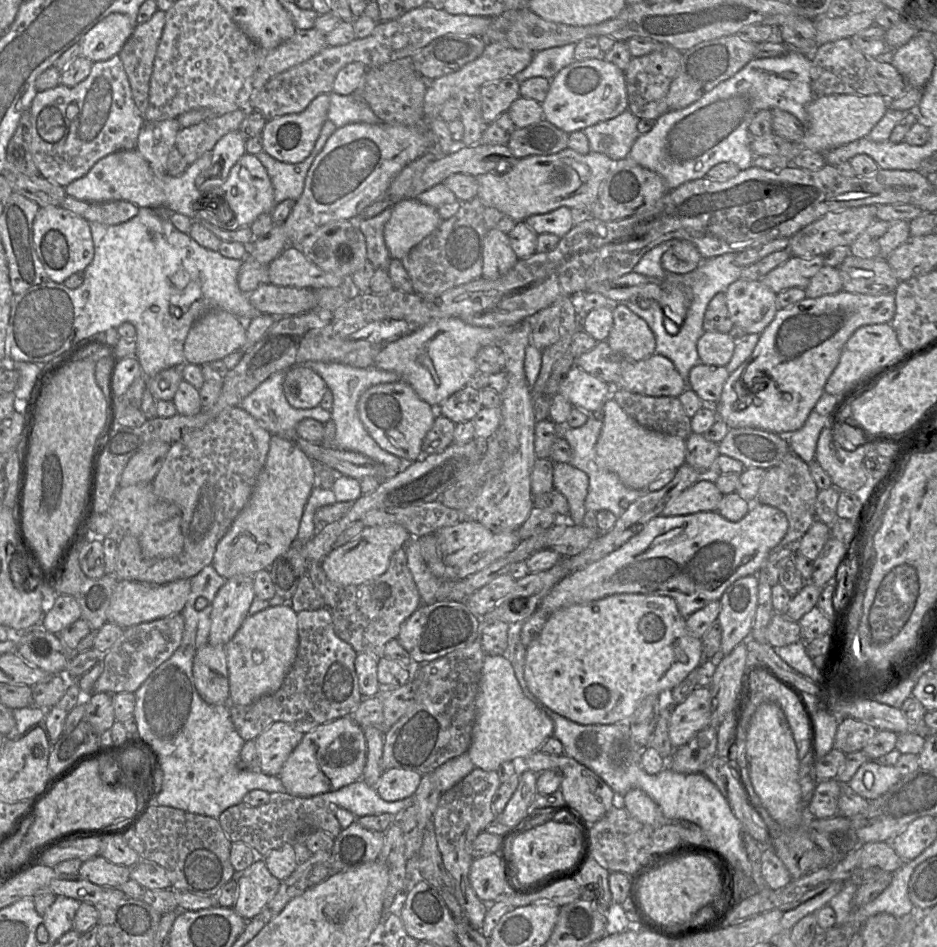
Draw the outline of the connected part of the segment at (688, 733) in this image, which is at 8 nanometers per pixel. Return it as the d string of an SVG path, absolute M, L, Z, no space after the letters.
M696 687L688 698L674 707L668 725L668 734L673 749L688 743L698 732L710 726L711 693L709 688Z

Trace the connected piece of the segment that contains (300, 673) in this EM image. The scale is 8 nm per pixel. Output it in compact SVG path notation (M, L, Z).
M322 607L316 610L298 612L297 629L299 646L296 660L280 689L273 694L259 698L249 705L237 705L231 700L227 703L234 727L244 741L255 740L274 722L288 723L305 734L323 723L349 716L362 700L355 671L355 659L358 653L350 644L336 635L331 611L326 607Z

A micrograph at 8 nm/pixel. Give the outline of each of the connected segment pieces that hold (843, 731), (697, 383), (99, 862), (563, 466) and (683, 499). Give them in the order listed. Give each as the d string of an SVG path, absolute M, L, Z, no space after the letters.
M844 719L838 726L834 748L845 754L861 751L877 732L873 726L859 720Z
M699 362L689 372L688 388L691 388L704 403L717 404L729 375L724 366Z
M99 855L82 862L78 876L99 886L118 888L130 879L130 868L113 864Z
M558 462L553 465L553 488L563 495L568 502L568 522L582 525L586 512L584 501L588 491L588 476L569 463Z
M703 477L669 501L660 515L673 517L717 511L723 496L711 477Z

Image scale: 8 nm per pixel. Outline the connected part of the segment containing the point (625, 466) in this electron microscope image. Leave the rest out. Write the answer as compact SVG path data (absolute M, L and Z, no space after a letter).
M611 397L605 400L601 410L603 426L596 444L596 452L601 464L616 474L627 488L646 490L661 473L677 470L685 463L684 439L641 426Z

